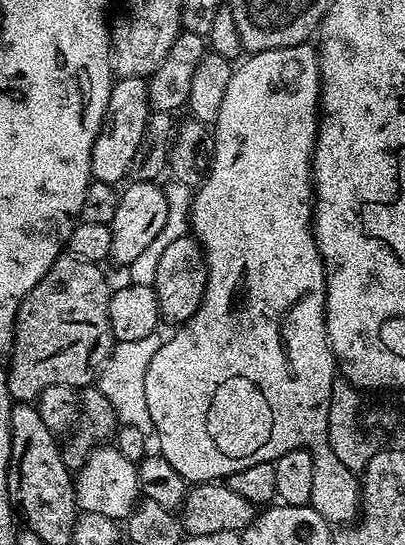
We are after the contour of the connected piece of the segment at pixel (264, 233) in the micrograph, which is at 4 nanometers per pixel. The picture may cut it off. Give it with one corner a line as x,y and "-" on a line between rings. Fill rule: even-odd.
311,44
290,46
289,48
273,48
260,50
244,57
231,71
229,88
225,88
225,96
221,96
221,108
213,123
215,149
211,151
211,164
206,171
201,185
194,191
189,211
189,230
203,250
203,259
207,261
207,283
205,296
193,312
188,322
182,323
179,330
149,360
149,368
145,372
145,400
149,404
149,416
153,416
155,425
154,437
159,437
158,453
180,474
189,484
201,482
218,482
230,480
234,474
245,468
253,468
253,464
274,462
285,456
285,452
293,452
311,448
313,468
313,492
310,505
321,512
324,520
332,524
351,524
356,521
361,510
361,482
356,471
351,470
331,451
326,441
320,440
327,432
329,416
329,396
333,384
337,381
337,359
327,339
327,313
325,312
325,296
327,295
327,274
323,271
323,261
319,248
315,243
313,229
313,177
312,155
315,153
315,137
319,131
319,55
316,47

